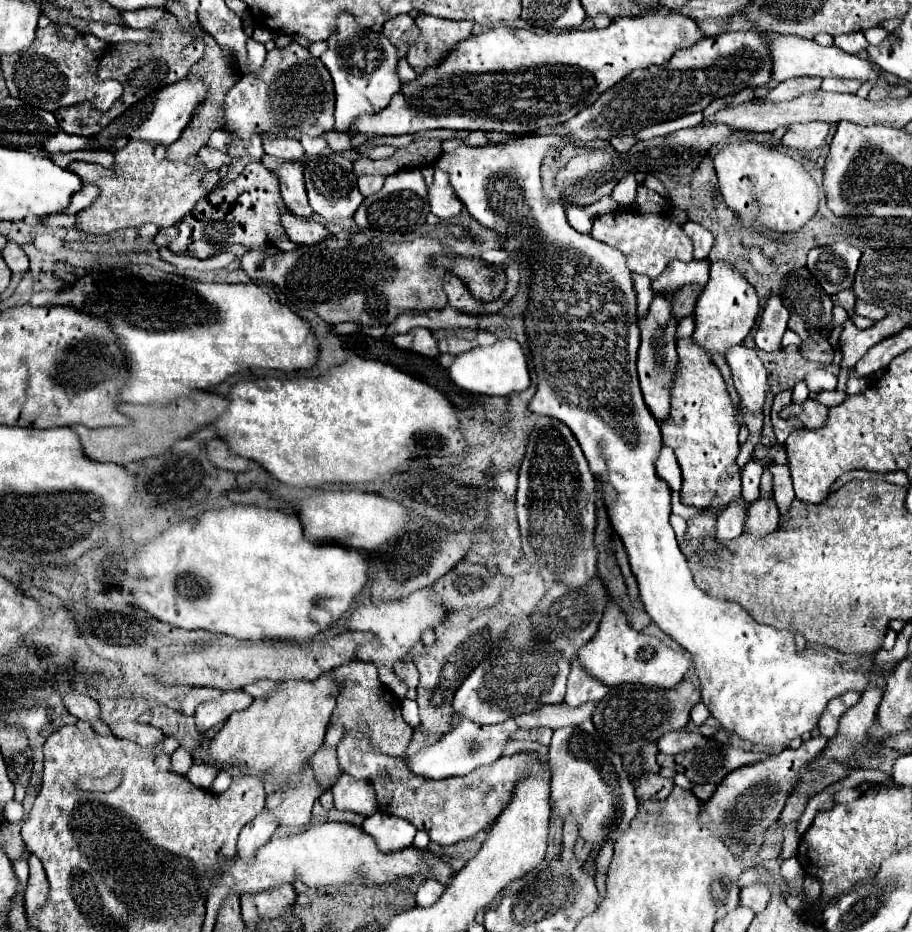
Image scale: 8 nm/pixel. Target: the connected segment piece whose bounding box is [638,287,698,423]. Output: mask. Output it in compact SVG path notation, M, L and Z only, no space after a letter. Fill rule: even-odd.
M684 287L678 295L669 297L656 295L654 301L650 303L648 315L640 319L640 339L642 339L642 343L640 343L640 349L638 349L638 377L640 377L644 401L646 401L648 409L652 411L652 415L656 417L658 423L668 419L668 415L670 415L670 389L672 389L676 365L678 365L678 353L676 353L678 319L672 311L674 311L676 300L681 300L681 310L689 310L689 314L692 313L696 303L696 295L698 295L696 287Z

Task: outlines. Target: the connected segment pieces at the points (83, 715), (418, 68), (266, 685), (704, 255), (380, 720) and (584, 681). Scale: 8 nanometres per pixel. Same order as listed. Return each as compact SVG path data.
M72 691L64 697L64 707L68 713L72 713L74 717L78 719L84 719L84 721L94 721L94 719L100 719L100 711L98 711L98 703L94 699L90 699L88 695L84 693L78 693L78 691Z
M420 13L416 17L416 25L420 29L420 37L408 49L406 59L418 75L424 73L426 67L440 63L440 59L444 59L456 43L470 37L474 27L472 21L438 19L426 13Z
M256 681L248 687L244 687L244 691L252 697L268 697L272 691L276 691L278 683L276 681Z
M688 221L684 225L684 231L688 231L688 235L694 241L694 259L708 259L708 253L714 245L714 235L694 221Z
M352 661L338 669L338 677L344 679L344 685L338 693L338 703L336 703L336 709L332 715L332 725L342 723L348 731L358 729L366 737L370 737L372 743L382 753L392 755L392 757L404 757L408 751L408 745L412 741L414 729L410 725L406 729L406 721L402 719L402 713L400 713L402 701L388 687L384 687L380 683L376 667L372 663Z
M574 665L574 673L568 675L568 691L564 703L582 705L582 703L598 703L608 693L608 687L586 675L578 665Z

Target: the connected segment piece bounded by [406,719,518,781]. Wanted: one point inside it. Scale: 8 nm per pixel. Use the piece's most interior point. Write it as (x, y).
(471, 745)

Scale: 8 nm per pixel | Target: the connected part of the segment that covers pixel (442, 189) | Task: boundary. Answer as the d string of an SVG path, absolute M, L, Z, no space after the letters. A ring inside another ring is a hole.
M438 167L434 169L432 187L428 189L428 201L432 213L440 219L452 219L462 211L462 203L458 201L458 197L450 187L448 173L440 171Z

